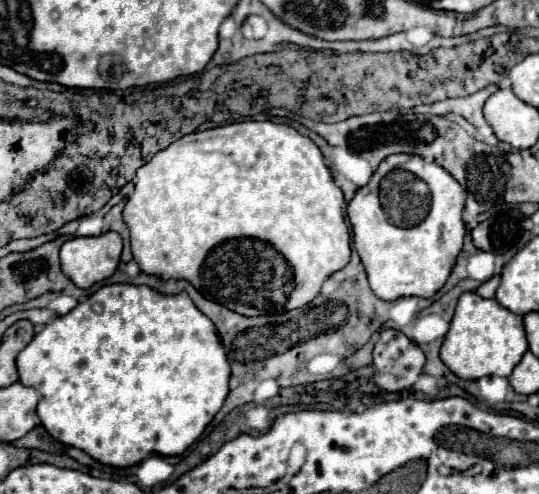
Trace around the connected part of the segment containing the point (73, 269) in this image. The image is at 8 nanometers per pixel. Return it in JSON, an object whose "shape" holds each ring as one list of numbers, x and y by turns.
{"shape":[[107,231,97,237,73,237,61,245,61,269,81,289,113,275,121,257,121,237]]}

